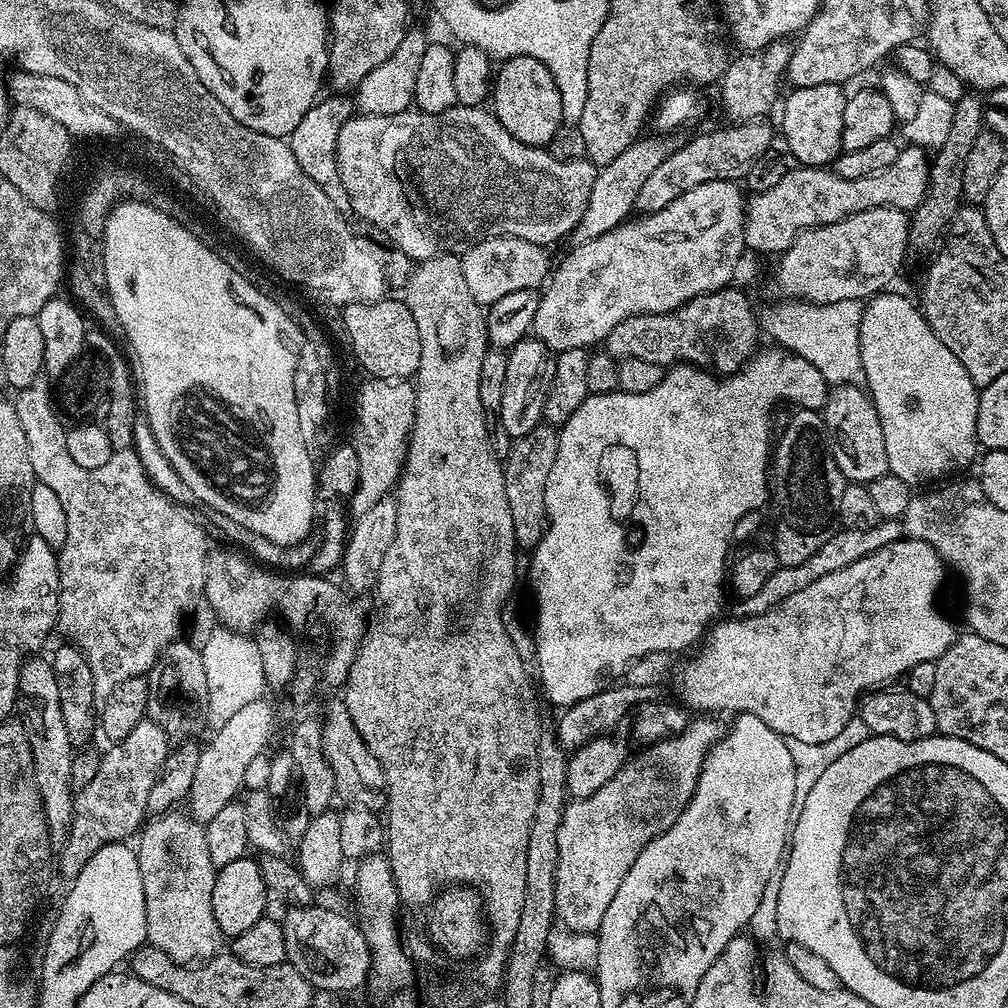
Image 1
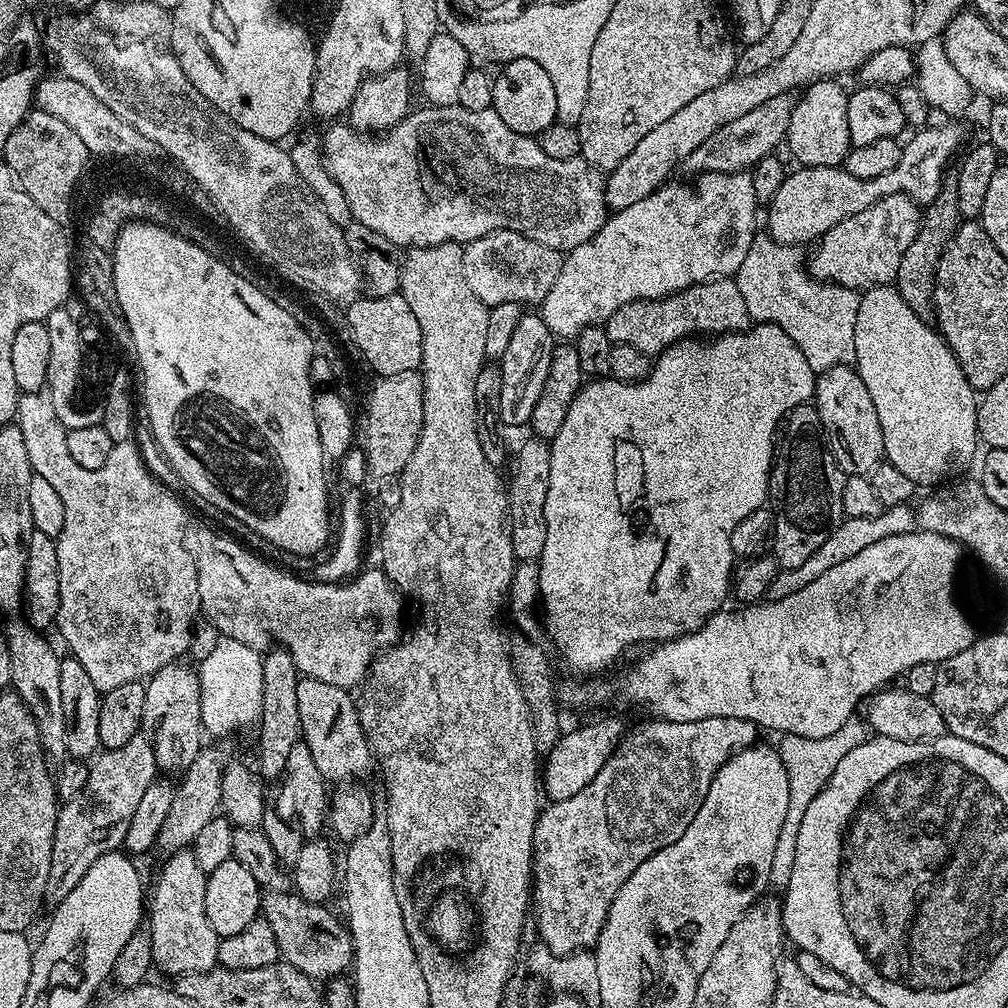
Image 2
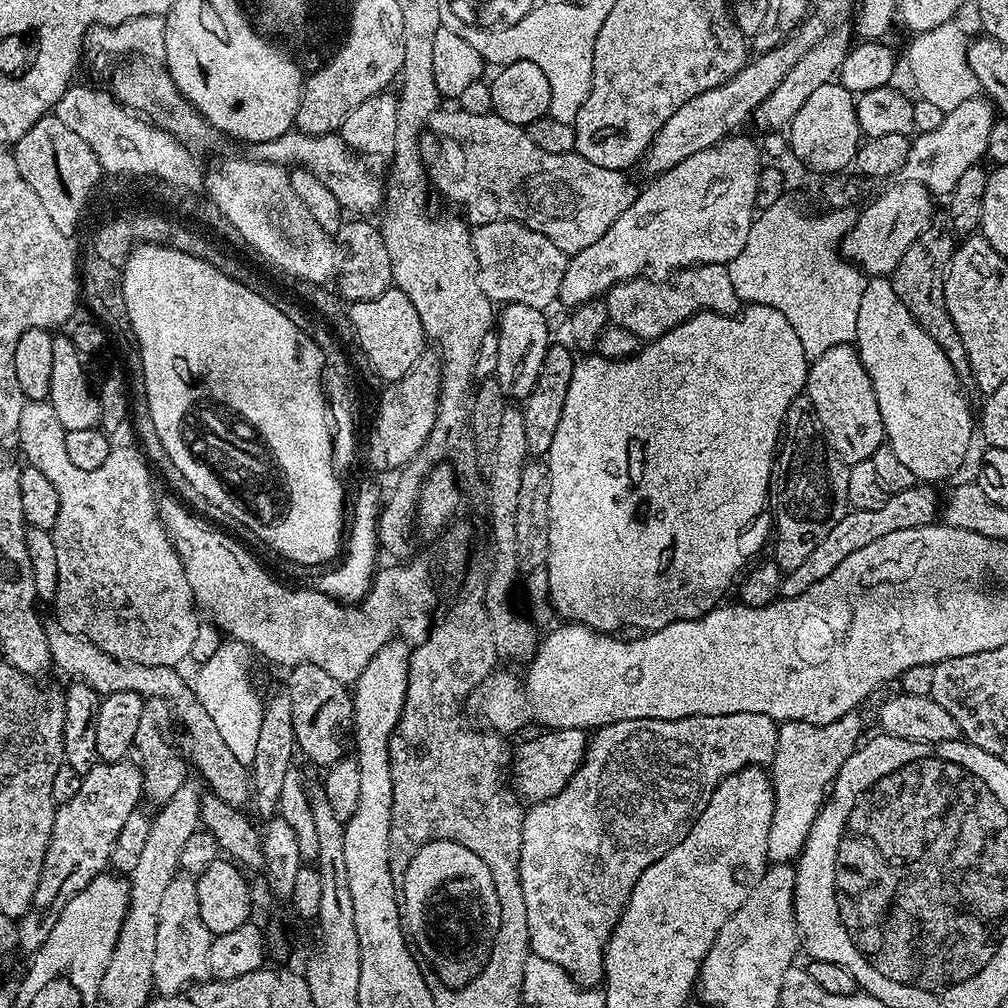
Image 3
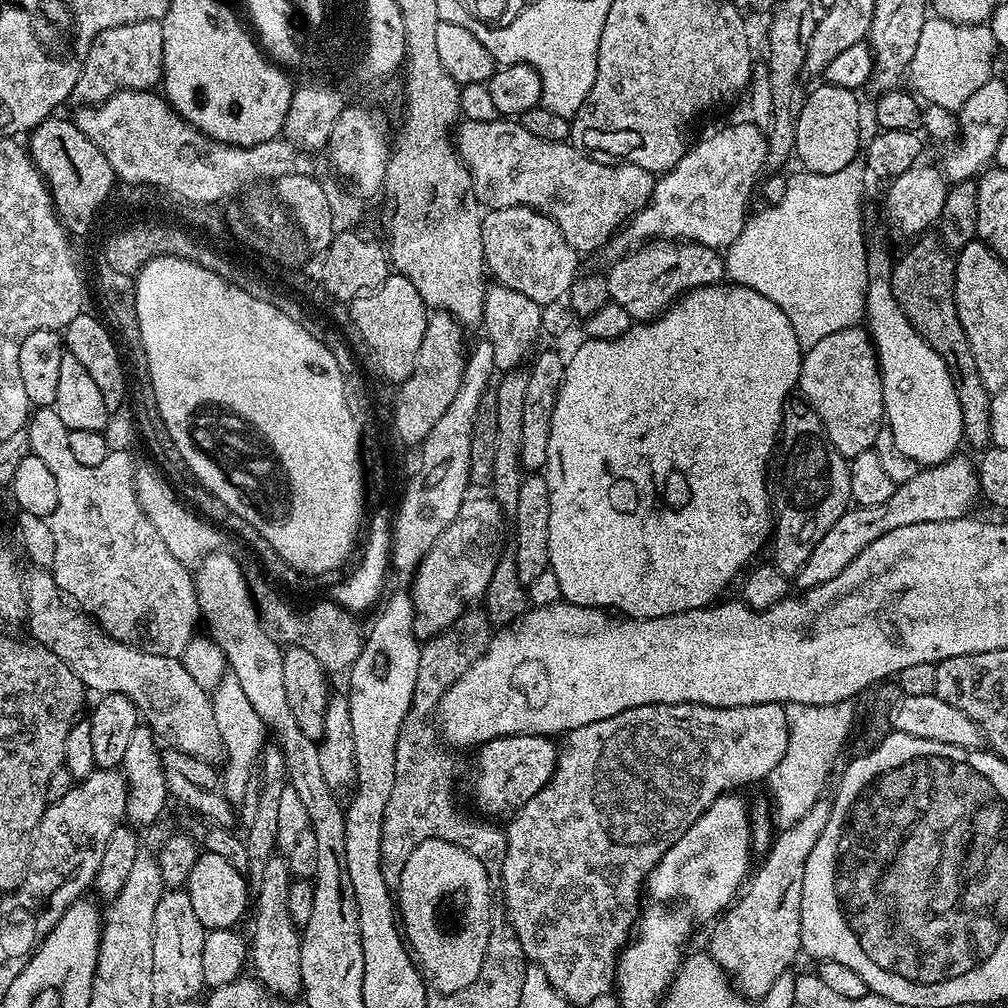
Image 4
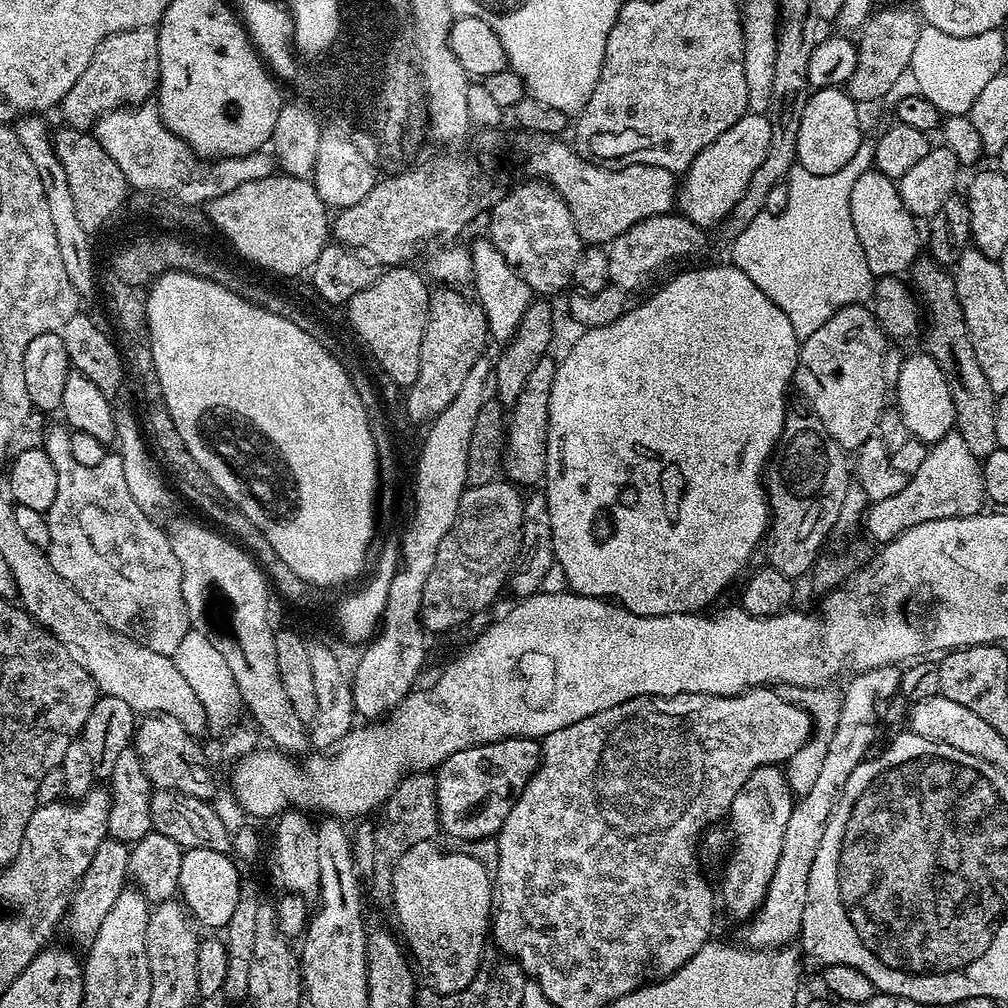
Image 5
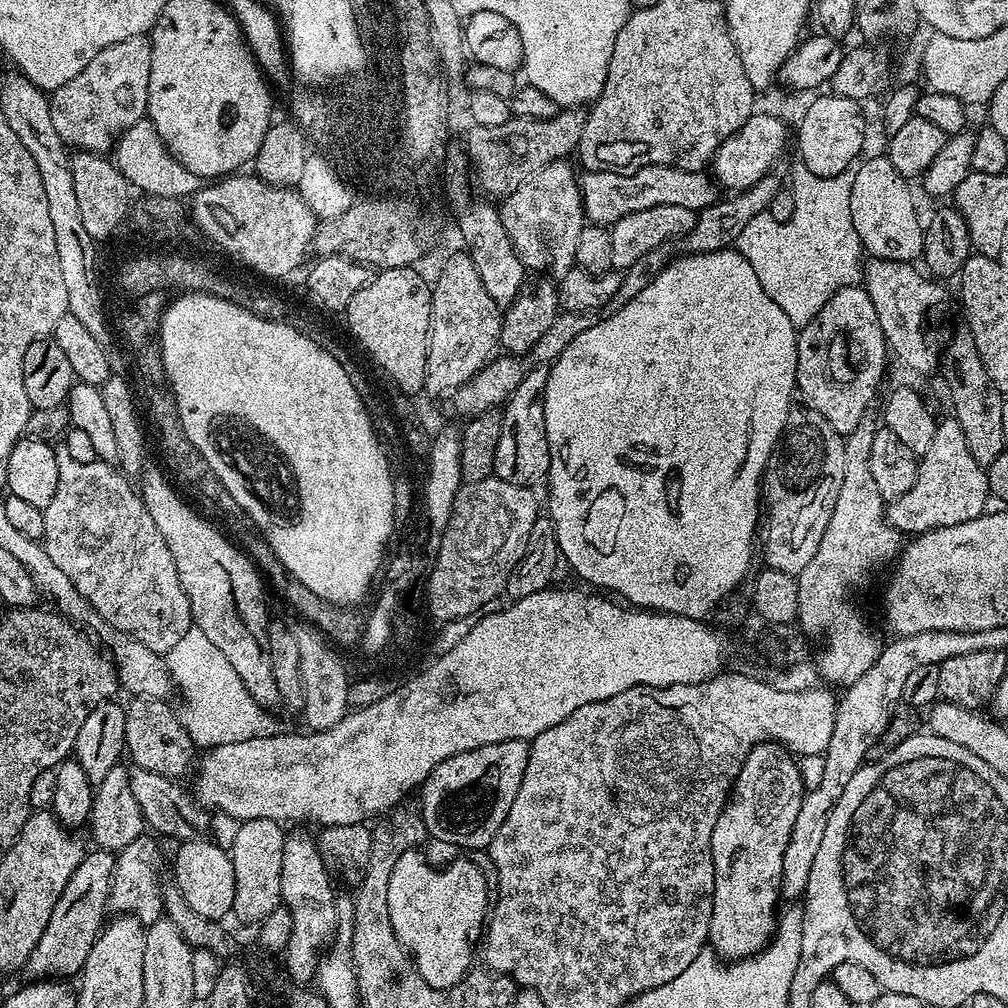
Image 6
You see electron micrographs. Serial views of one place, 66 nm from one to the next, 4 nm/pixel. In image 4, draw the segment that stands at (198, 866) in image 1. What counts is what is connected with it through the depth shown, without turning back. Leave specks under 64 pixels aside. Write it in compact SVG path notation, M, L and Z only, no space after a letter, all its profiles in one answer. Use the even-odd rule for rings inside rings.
M168 890L154 910L154 994L157 1001L192 1000L205 991L202 942L206 929L198 922L187 891Z

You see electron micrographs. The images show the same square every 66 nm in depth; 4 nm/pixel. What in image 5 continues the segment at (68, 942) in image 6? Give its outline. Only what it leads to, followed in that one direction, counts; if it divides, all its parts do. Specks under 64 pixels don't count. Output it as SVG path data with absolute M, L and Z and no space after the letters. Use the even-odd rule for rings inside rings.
M111 838L103 840L98 850L94 850L90 870L86 870L82 882L76 887L76 893L72 895L68 911L65 912L62 921L62 932L65 932L74 943L87 946L94 942L98 934L98 926L102 926L106 914L110 914L110 906L114 906L114 902L118 902L120 895L126 890L126 885L130 880L129 866L130 848L121 840Z

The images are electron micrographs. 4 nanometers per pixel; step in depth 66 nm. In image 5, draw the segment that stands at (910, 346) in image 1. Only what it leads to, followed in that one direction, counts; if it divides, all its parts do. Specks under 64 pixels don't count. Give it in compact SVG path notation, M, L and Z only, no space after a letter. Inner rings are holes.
M870 170L854 182L854 190L850 190L850 218L854 222L854 234L858 234L858 242L862 242L862 254L866 254L866 266L870 266L873 277L900 276L921 259L921 225L919 228L917 217L906 210L897 181L886 174ZM920 350L901 362L898 382L894 384L894 396L895 392L898 398L896 406L905 426L921 443L936 443L955 427L952 391L938 362L927 351Z

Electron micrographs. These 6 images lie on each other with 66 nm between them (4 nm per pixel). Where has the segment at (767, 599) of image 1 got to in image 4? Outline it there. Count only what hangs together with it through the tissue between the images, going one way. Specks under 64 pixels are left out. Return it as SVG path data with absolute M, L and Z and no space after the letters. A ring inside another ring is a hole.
M955 454L935 467L921 467L910 478L910 482L896 485L896 492L886 498L886 502L878 502L878 506L849 507L848 511L826 530L822 542L814 546L810 558L796 571L794 584L797 589L807 590L822 582L830 582L870 542L878 542L882 534L890 534L890 530L898 530L898 526L914 526L918 522L946 522L947 520L962 520L969 515L972 503L980 496L980 480L976 476L976 464L968 461L963 454Z

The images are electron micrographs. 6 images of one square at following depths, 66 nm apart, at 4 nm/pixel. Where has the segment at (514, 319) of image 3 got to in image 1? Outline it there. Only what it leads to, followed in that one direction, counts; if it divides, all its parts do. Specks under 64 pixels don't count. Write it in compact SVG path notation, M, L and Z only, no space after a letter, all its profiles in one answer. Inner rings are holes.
M535 338L518 341L512 348L507 349L507 354L506 387L502 389L498 415L505 434L508 438L515 438L522 434L530 434L534 426L542 423L554 360L550 355L550 349Z

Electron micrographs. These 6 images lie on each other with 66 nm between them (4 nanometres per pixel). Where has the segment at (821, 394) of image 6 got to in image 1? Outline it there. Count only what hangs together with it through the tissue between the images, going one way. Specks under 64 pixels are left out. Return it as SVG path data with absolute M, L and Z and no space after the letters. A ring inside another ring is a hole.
M856 384L833 387L828 393L828 401L824 403L822 415L824 431L828 433L828 445L832 448L834 462L838 462L838 470L842 470L845 481L866 486L872 480L889 475L878 410L863 387Z

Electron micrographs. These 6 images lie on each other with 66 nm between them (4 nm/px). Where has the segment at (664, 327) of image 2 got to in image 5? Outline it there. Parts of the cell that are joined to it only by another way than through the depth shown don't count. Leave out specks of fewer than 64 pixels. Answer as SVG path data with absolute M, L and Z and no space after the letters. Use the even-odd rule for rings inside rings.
M682 214L651 216L630 226L630 230L618 234L618 238L607 245L611 283L623 288L625 293L632 294L635 288L642 287L651 278L652 272L658 271L663 264L698 251L704 244L704 236L705 233Z

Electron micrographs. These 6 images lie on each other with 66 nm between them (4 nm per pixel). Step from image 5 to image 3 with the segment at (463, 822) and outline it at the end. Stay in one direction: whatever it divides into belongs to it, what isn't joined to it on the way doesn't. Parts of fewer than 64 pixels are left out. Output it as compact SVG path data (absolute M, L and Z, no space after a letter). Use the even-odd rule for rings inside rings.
M558 728L541 731L541 736L528 740L514 752L514 791L521 801L529 805L554 798L570 782L588 752L589 733L583 728Z

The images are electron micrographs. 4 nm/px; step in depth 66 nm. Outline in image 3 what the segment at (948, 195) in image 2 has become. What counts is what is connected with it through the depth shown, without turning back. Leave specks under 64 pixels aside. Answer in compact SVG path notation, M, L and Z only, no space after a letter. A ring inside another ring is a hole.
M933 219L932 224L906 249L902 254L902 262L890 273L890 279L894 286L894 294L902 298L902 306L910 310L914 322L942 346L946 358L954 370L964 382L972 380L972 370L968 365L966 346L962 346L962 338L958 334L958 326L954 326L954 318L950 318L950 310L946 308L946 290L944 289L944 278L948 274L948 265L952 263L952 253L958 247L957 237L954 235L947 219Z

